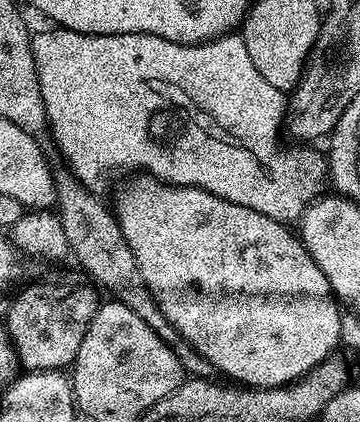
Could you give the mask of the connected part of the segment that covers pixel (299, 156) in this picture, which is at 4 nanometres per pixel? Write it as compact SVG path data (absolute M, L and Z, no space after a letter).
M65 28L50 29L54 30L42 30L39 34L37 31L30 40L32 56L36 60L40 96L46 109L49 133L54 133L54 142L70 165L67 166L69 173L87 190L102 192L100 190L106 186L106 174L113 170L134 170L130 172L145 172L149 177L170 186L195 186L204 192L212 192L212 196L220 196L220 200L252 208L283 224L297 223L304 211L310 208L311 202L323 193L322 185L325 187L328 182L328 162L323 151L321 154L318 150L309 150L311 147L306 144L291 145L291 150L278 150L278 133L281 135L284 130L288 98L283 91L272 88L272 84L268 84L260 72L256 72L252 59L248 57L248 48L244 48L241 33L231 32L220 38L211 38L209 42L185 46L151 34L81 34Z

